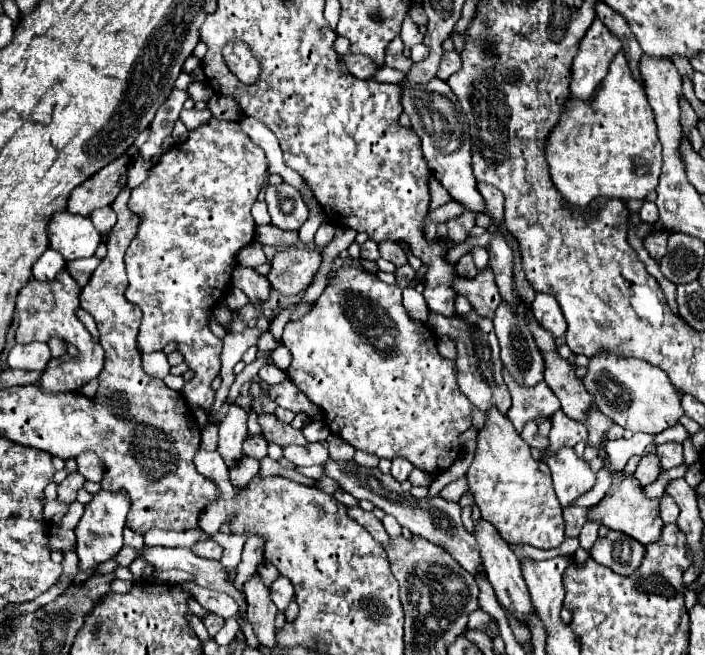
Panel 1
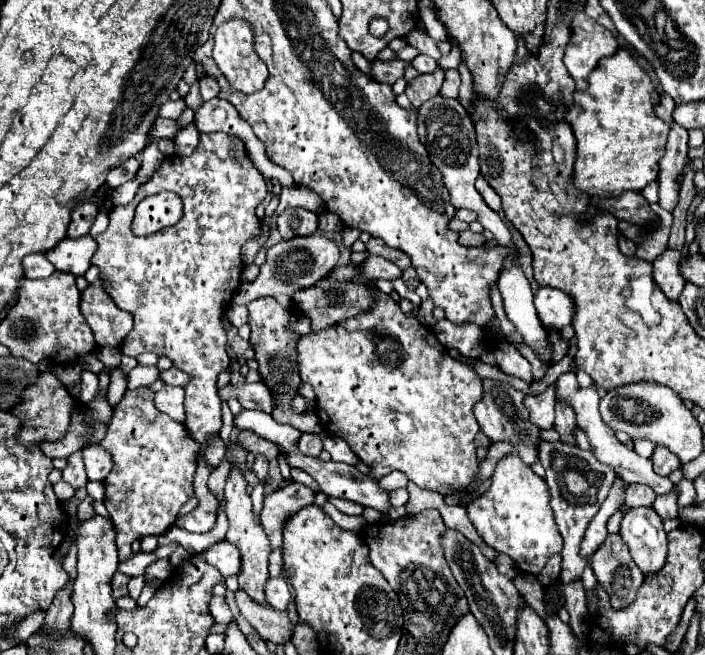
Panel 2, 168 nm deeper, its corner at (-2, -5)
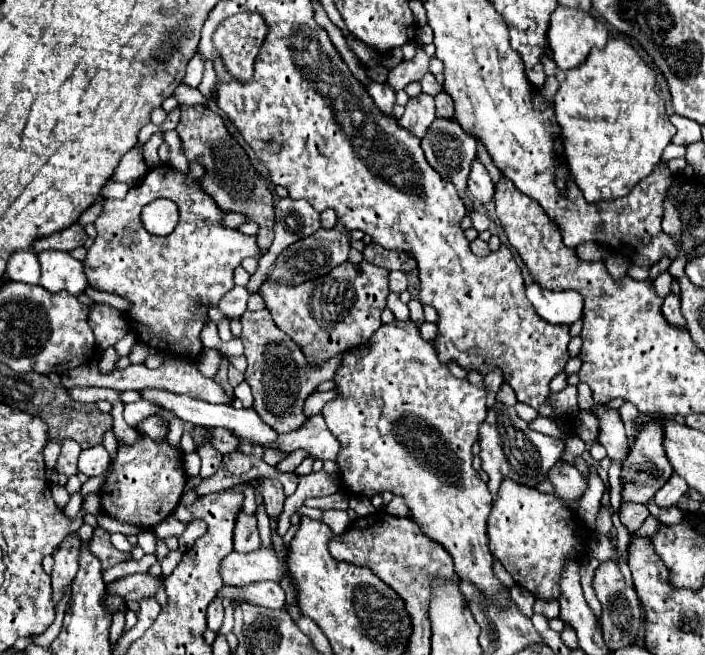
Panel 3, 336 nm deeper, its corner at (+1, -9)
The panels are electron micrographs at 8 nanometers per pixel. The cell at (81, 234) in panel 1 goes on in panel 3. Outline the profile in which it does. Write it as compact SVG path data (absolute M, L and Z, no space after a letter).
M44 251L38 255L42 277L40 285L52 293L66 289L72 295L78 295L88 285L84 273L80 271L80 261L64 251Z

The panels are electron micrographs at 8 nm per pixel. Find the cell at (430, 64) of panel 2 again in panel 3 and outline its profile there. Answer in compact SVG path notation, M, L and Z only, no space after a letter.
M426 73L426 75L420 79L420 85L422 85L422 91L428 93L428 95L436 95L436 93L442 91L442 85L436 83L436 79L434 79L432 73Z

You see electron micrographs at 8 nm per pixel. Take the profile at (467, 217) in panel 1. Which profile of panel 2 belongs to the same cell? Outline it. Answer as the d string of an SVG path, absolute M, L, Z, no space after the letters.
M471 229L463 231L459 239L461 239L461 243L467 245L467 247L483 247L483 245L485 245L485 237L483 237L481 233L473 233Z

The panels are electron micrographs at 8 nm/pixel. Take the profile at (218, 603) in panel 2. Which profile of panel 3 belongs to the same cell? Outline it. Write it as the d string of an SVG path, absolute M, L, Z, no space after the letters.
M214 599L208 605L208 629L212 629L214 633L220 631L222 627L222 619L224 619L224 607L222 607L222 599Z

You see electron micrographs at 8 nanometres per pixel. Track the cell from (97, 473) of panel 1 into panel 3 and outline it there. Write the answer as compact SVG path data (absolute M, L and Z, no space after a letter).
M96 445L96 447L90 447L88 451L80 453L78 469L88 477L96 477L96 475L106 473L108 465L110 465L110 455L104 449L104 445Z

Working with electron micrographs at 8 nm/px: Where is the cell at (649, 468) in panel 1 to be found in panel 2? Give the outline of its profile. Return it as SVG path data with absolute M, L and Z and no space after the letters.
M631 485L625 493L625 505L629 509L637 509L637 507L651 507L655 501L655 493L651 487L647 485Z

